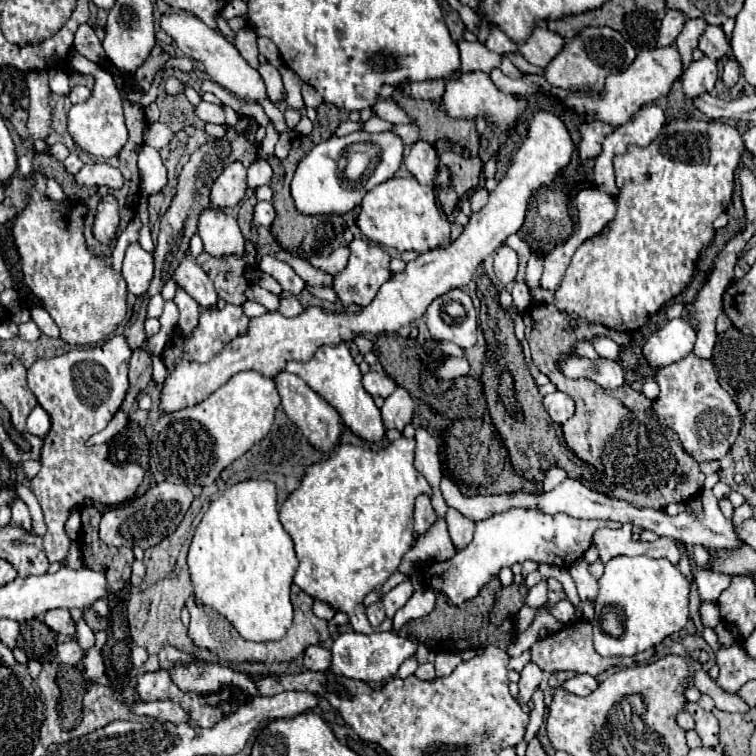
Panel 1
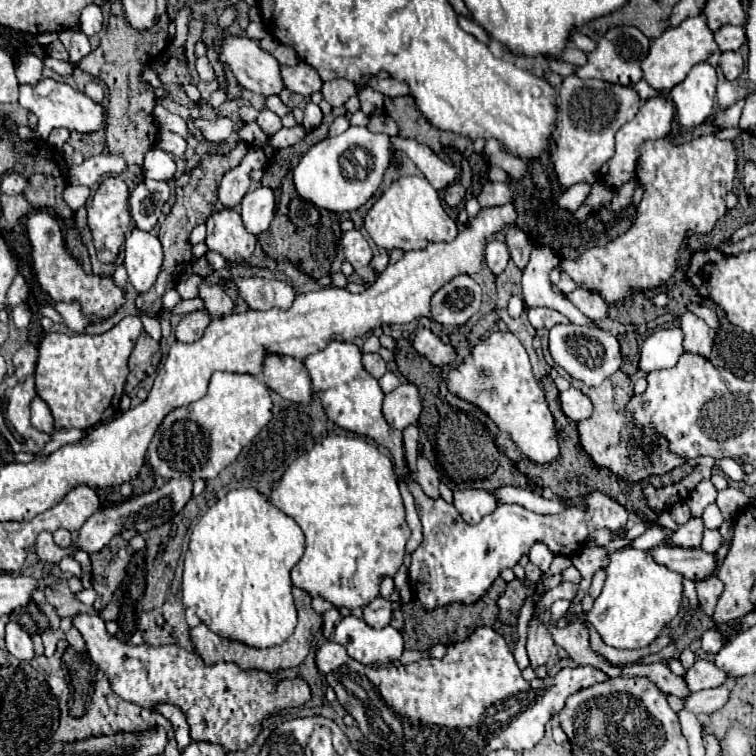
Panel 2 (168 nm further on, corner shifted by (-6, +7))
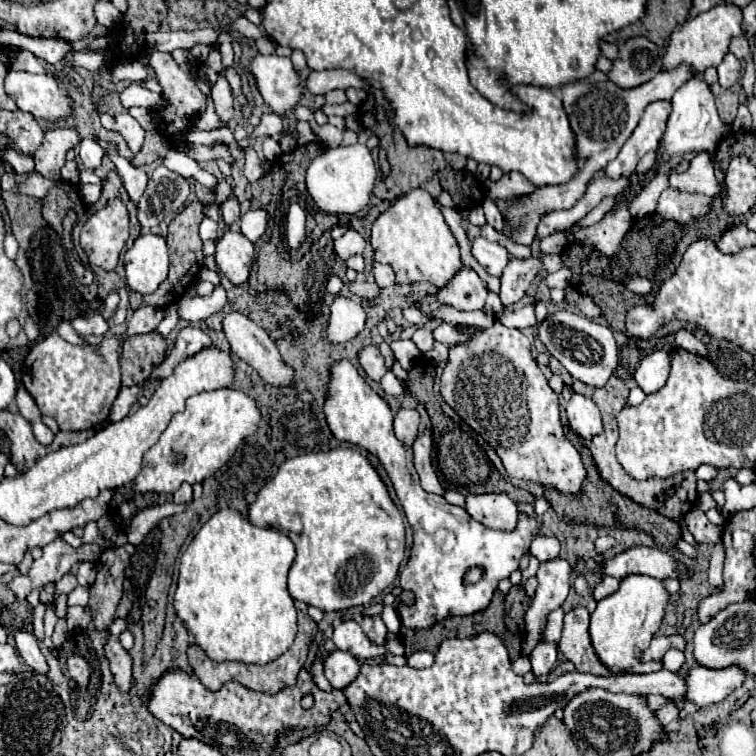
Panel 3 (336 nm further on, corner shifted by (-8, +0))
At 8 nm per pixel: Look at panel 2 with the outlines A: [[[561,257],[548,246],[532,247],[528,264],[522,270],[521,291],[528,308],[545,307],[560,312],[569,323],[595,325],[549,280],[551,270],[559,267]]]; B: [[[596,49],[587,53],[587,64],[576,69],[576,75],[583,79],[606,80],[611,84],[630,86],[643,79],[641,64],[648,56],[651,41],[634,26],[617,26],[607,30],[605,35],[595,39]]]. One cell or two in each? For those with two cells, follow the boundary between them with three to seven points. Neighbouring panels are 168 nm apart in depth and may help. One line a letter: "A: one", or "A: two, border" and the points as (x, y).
A: one
B: one

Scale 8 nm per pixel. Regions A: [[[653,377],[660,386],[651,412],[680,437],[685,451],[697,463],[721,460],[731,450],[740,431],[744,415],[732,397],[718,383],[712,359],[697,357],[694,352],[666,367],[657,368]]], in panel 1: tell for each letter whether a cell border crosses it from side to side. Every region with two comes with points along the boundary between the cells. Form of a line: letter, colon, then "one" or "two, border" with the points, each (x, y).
A: one

